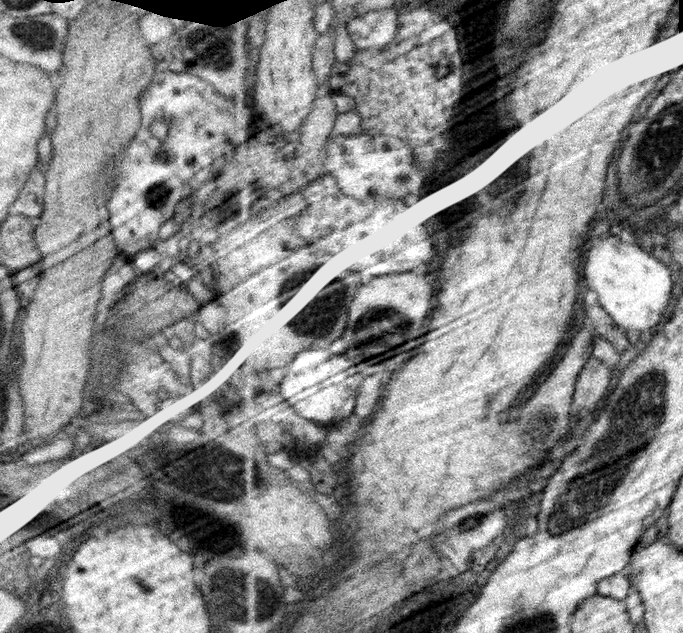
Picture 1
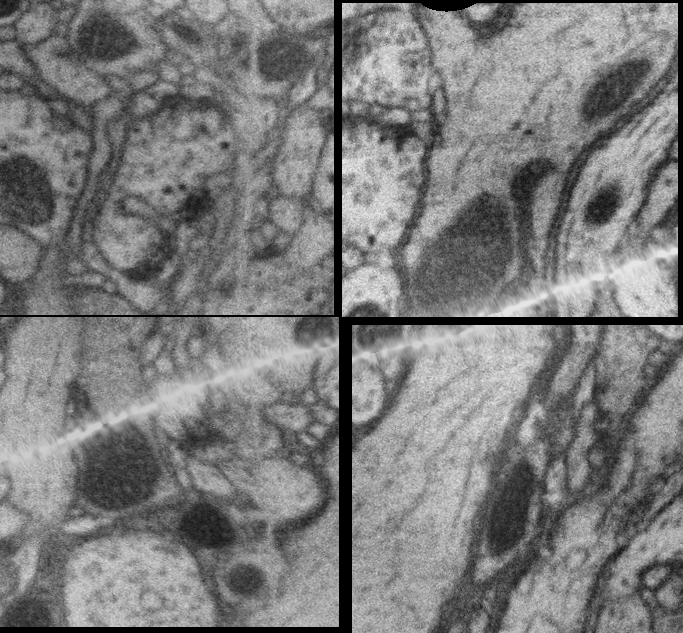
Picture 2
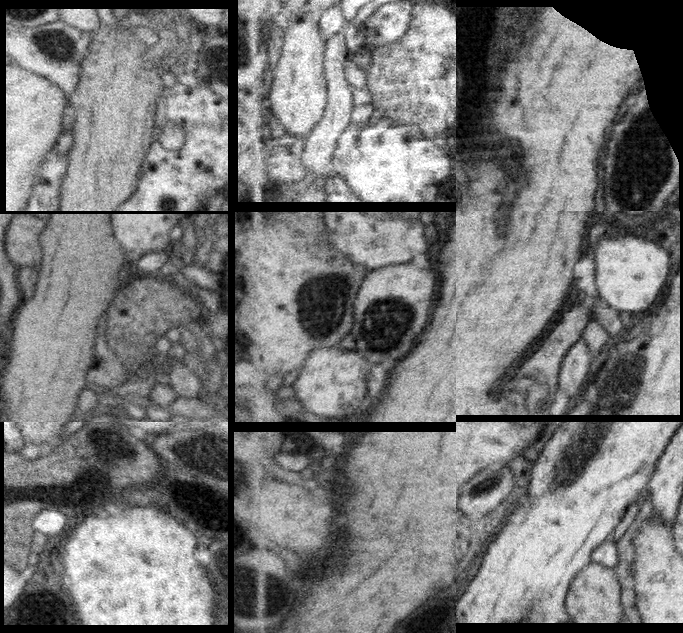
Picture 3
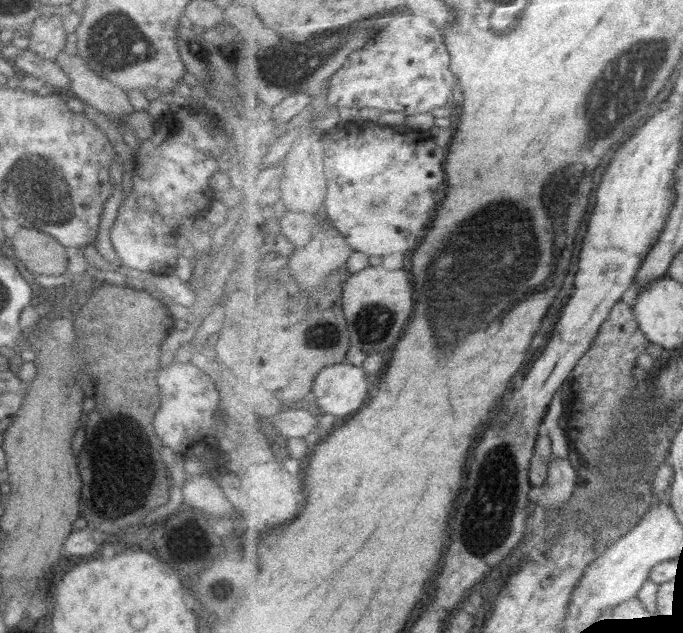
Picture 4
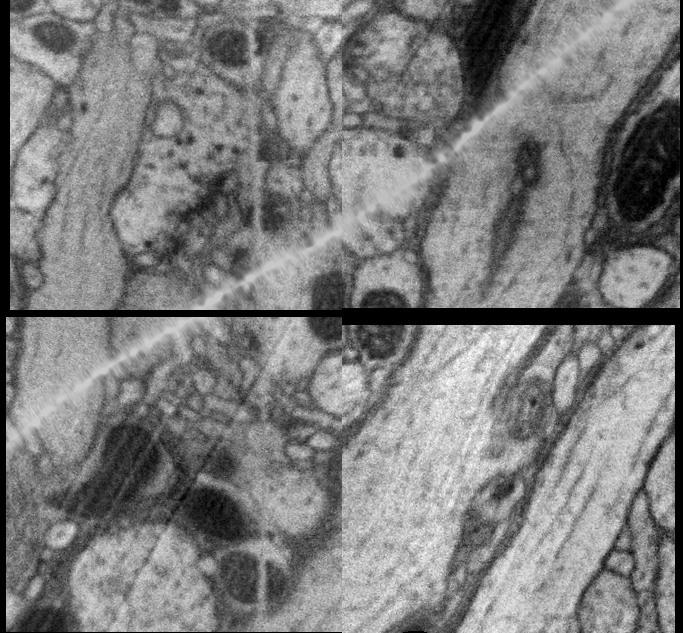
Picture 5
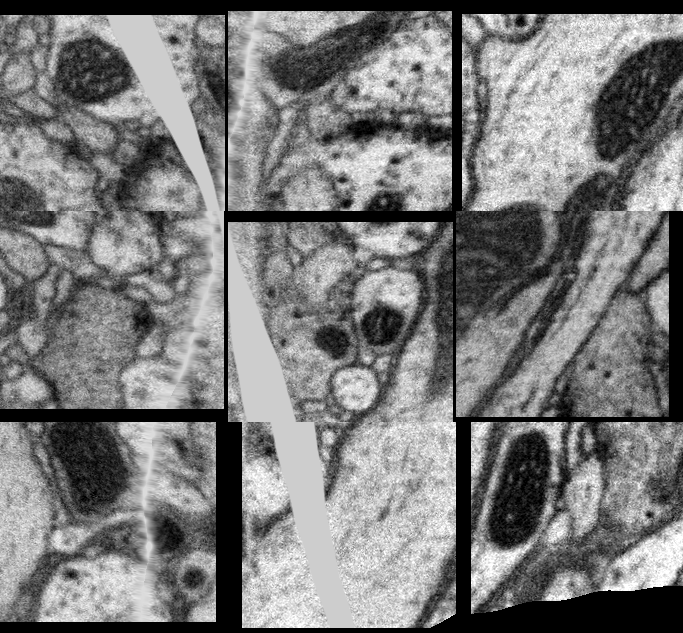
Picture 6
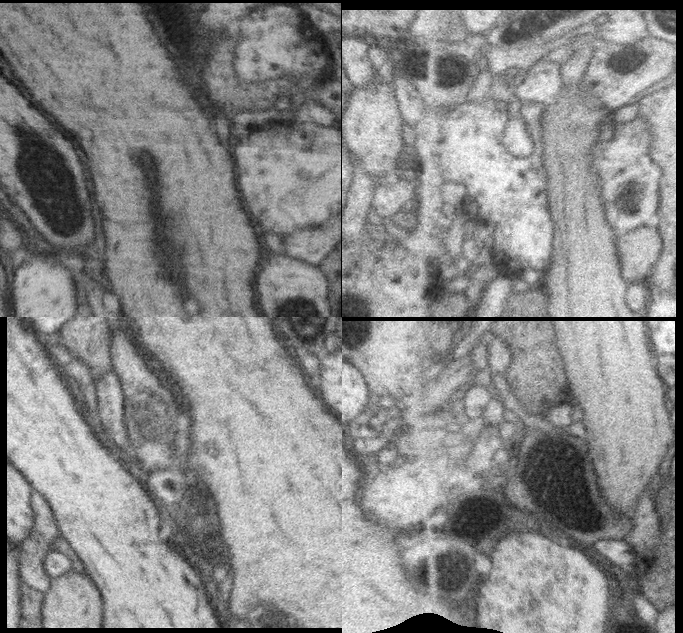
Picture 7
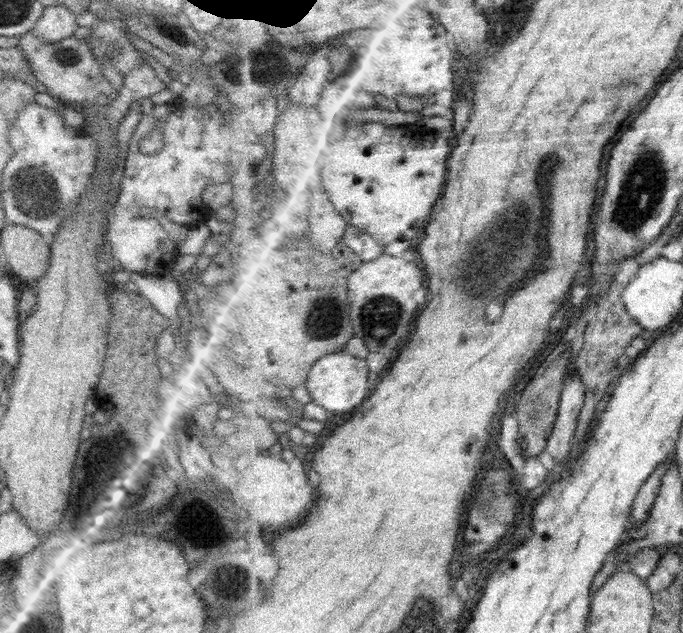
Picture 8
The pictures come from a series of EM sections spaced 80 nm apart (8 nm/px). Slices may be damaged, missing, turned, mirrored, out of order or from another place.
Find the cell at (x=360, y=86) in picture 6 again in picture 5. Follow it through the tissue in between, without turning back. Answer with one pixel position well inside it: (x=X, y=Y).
(x=384, y=43)

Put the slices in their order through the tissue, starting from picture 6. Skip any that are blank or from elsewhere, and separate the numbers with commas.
6, 4, 2, 8, 7, 5, 3, 1

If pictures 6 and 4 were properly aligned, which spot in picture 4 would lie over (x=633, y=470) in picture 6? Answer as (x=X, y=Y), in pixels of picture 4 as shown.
(x=602, y=482)

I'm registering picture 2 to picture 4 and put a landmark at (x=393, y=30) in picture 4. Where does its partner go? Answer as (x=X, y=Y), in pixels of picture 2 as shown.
(x=380, y=25)

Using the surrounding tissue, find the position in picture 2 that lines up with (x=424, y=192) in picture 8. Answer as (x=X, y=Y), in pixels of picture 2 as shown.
(x=406, y=195)

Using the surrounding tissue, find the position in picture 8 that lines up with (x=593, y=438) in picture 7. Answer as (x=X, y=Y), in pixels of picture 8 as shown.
(x=74, y=439)

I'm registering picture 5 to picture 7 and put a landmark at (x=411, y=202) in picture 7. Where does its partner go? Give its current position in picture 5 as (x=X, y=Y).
(x=270, y=194)

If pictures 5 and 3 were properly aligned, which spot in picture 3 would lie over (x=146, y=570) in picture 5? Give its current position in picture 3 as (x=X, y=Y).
(x=141, y=560)

